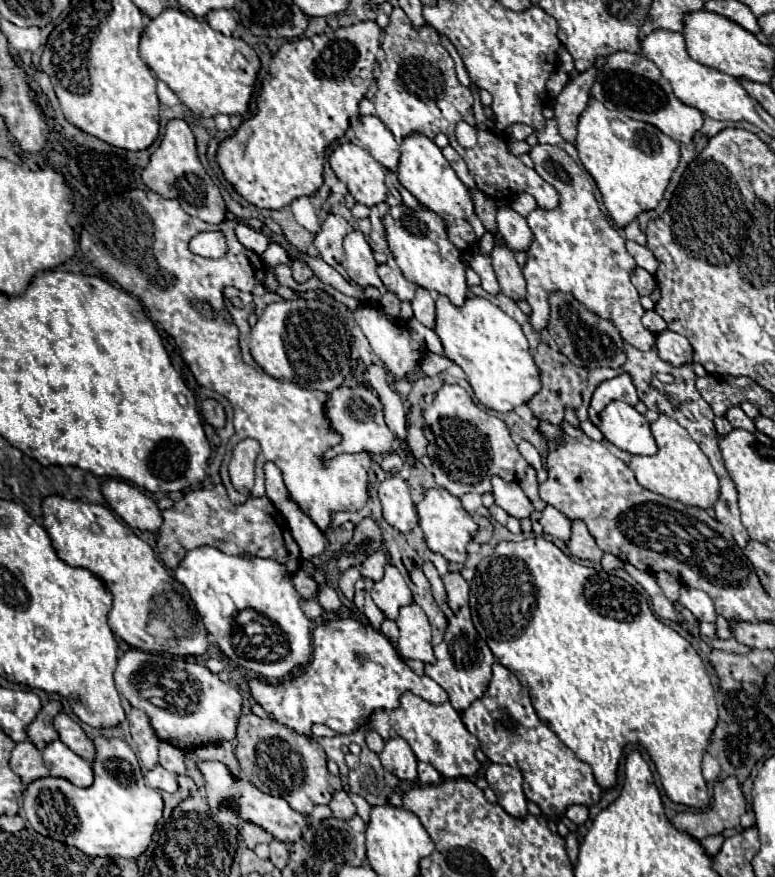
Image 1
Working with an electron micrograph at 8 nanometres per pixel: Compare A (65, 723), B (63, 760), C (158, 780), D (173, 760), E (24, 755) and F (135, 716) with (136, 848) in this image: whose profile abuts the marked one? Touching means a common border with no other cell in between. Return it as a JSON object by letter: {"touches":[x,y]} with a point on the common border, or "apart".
{"A":{"touches":[95,750]},"B":{"touches":[73,783]},"C":{"touches":[147,785]},"D":"apart","E":{"touches":[37,779]},"F":{"touches":[139,760]}}

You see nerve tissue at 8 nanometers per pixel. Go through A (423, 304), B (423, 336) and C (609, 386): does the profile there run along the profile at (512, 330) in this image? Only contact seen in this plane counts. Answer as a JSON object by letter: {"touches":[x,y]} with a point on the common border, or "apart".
{"A":{"touches":[435,312]},"B":{"touches":[439,339]},"C":"apart"}

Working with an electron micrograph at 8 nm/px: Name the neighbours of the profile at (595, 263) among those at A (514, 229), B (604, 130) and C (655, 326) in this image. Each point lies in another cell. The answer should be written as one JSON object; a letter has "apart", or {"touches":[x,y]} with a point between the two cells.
{"A":{"touches":[529,230]},"B":{"touches":[613,224]},"C":{"touches":[644,326]}}

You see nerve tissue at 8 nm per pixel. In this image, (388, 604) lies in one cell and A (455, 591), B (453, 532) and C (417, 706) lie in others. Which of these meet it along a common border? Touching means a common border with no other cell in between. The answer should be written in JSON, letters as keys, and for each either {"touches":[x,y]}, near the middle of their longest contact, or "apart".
{"A":"apart","B":"apart","C":"apart"}

